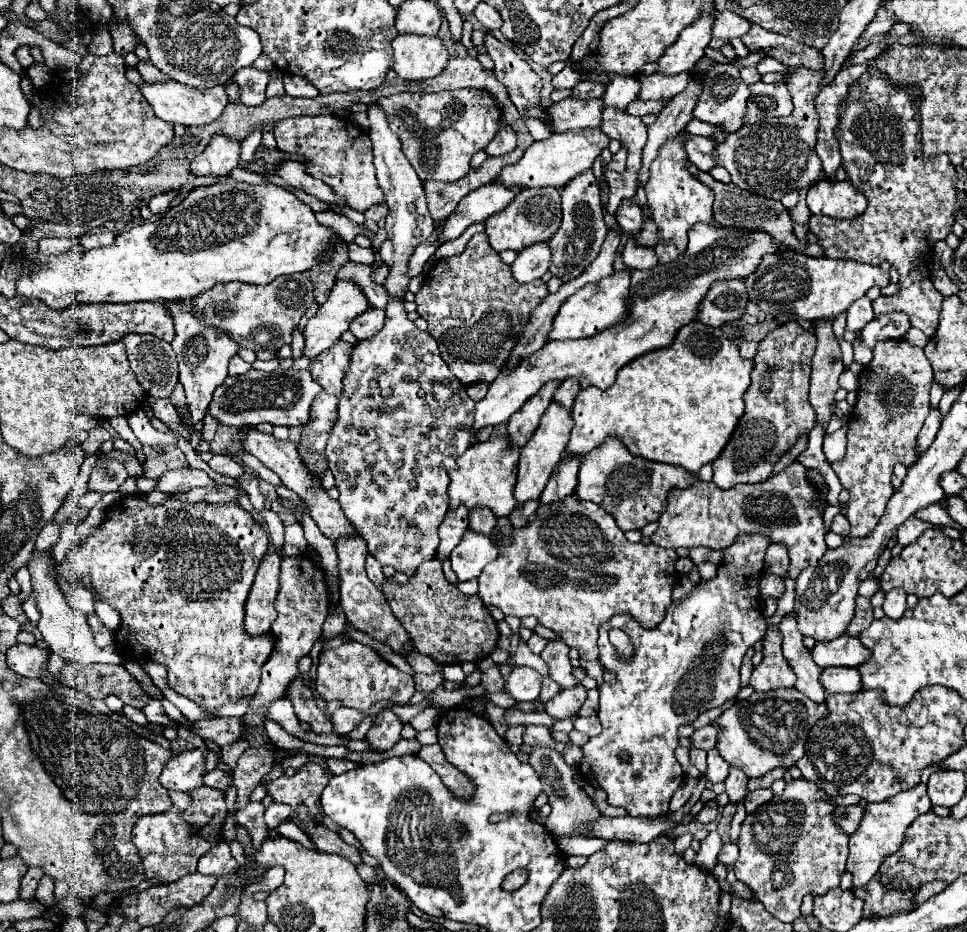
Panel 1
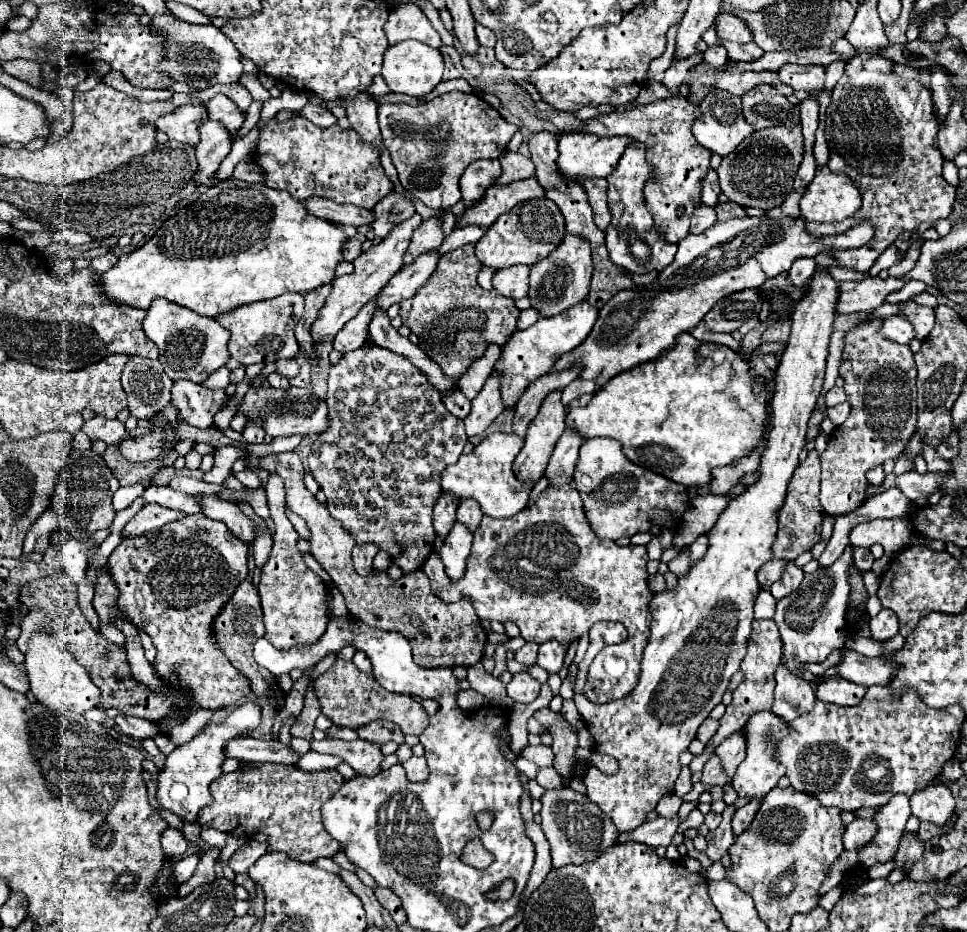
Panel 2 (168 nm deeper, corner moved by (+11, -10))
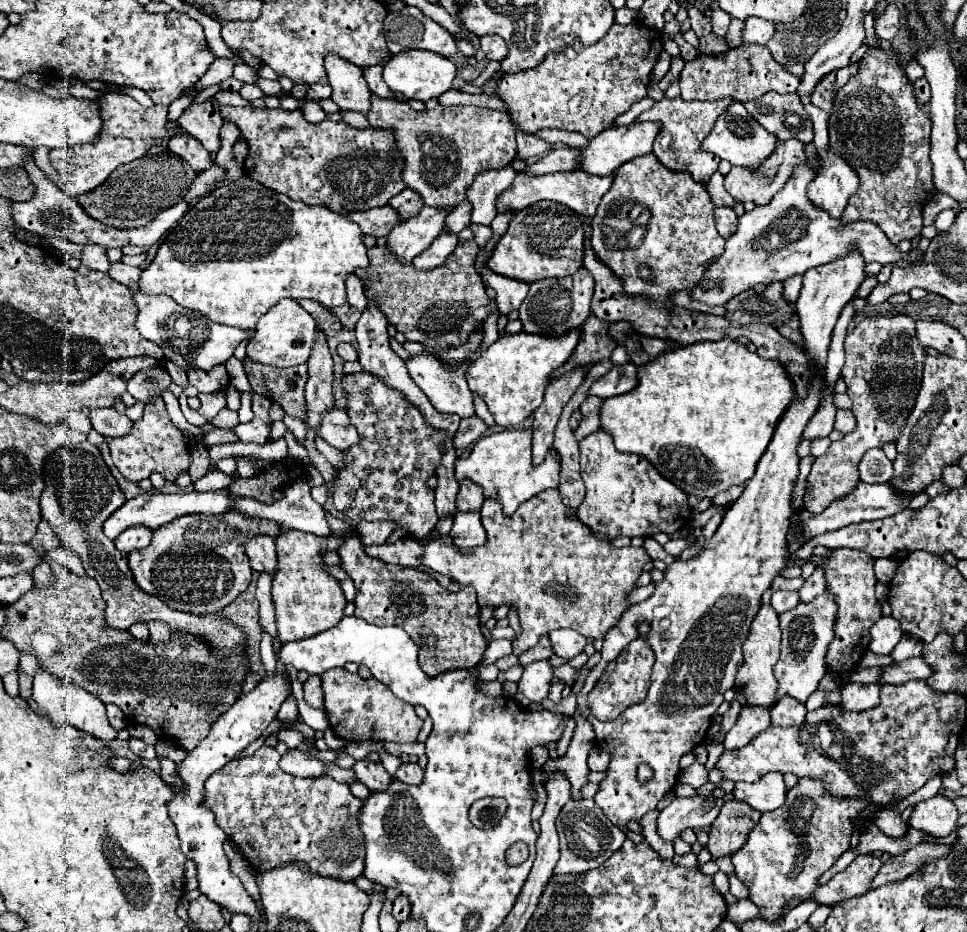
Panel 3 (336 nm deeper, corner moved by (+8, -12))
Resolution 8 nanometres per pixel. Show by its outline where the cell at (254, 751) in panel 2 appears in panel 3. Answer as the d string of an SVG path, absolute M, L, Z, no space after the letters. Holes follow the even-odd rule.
M297 748L283 754L281 760L279 760L279 766L285 772L289 772L293 776L303 776L303 778L305 776L321 776L321 774L325 774L325 768L317 758L313 758L307 752L301 752Z

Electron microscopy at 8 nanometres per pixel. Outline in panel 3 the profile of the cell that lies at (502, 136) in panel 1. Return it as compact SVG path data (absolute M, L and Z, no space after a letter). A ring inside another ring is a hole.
M503 166L499 170L483 170L475 176L473 184L467 188L467 200L471 202L471 222L475 224L491 224L495 218L495 200L497 194L503 192L517 172L511 166Z

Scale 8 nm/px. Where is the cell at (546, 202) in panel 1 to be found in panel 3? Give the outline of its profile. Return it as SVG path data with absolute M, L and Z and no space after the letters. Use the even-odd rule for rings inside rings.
M535 202L519 210L507 232L495 244L487 266L503 276L527 284L545 276L567 276L583 266L583 218L557 202Z

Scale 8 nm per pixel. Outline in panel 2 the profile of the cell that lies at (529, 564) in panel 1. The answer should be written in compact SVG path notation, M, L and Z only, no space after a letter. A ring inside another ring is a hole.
M568 484L560 486L560 490L552 490L548 486L544 492L536 496L536 500L520 510L520 514L512 518L490 518L484 516L480 526L474 532L472 552L468 556L468 570L460 582L452 582L444 572L444 564L440 562L440 554L432 552L424 562L424 572L430 578L432 592L444 602L458 602L460 598L470 596L476 614L486 620L498 622L514 622L520 628L520 636L526 642L542 644L548 638L556 638L558 642L570 646L574 636L582 636L596 622L612 620L622 622L628 630L628 646L636 646L628 650L628 660L634 660L626 666L626 696L636 688L640 678L640 658L644 646L650 636L650 610L648 602L652 600L652 592L648 590L648 572L646 572L646 546L618 546L612 540L600 540L592 534L592 528L586 522L582 500L578 490Z

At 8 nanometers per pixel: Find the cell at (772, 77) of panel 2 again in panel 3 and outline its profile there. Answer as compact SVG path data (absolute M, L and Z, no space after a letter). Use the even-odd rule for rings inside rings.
M741 44L735 50L723 54L723 58L719 58L719 56L709 58L705 54L699 54L697 60L685 62L685 68L679 78L679 86L681 86L683 100L733 98L737 102L747 102L747 100L755 100L771 90L775 90L779 94L795 92L799 86L799 78L791 76L781 64L777 64L765 46ZM773 78L775 78L775 88L773 88Z

